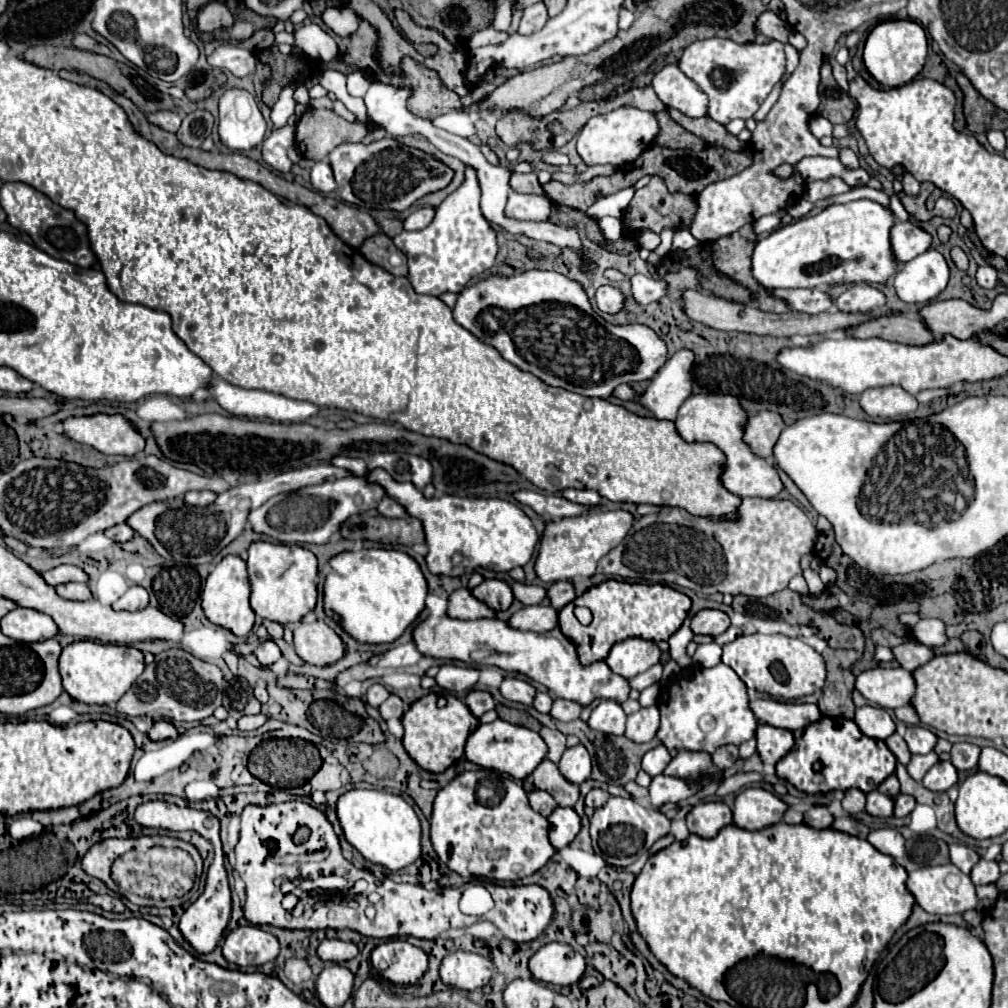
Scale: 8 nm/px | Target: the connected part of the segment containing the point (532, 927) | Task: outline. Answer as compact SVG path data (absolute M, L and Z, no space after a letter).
M491 884L491 894L495 900L495 908L485 914L485 920L493 922L505 938L513 942L529 942L543 934L547 924L551 922L553 904L549 898L549 892L541 886L499 886Z

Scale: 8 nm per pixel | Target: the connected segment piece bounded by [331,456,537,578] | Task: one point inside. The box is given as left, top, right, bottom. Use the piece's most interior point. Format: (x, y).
(492, 534)

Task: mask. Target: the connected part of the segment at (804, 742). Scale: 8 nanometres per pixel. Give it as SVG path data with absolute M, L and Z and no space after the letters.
M825 718L805 728L793 750L777 762L777 776L807 794L859 788L865 794L875 790L887 776L895 772L897 760L883 740L873 740L857 728L853 720Z

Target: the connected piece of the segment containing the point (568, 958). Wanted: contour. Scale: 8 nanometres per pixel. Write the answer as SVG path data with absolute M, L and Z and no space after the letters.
M549 942L531 956L529 970L541 982L571 986L577 984L585 972L585 958L569 944Z

